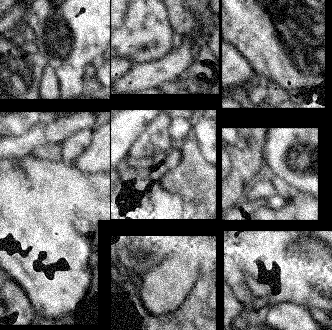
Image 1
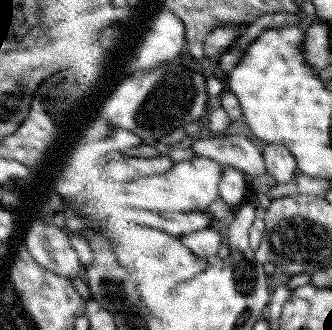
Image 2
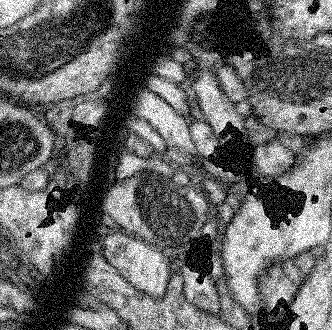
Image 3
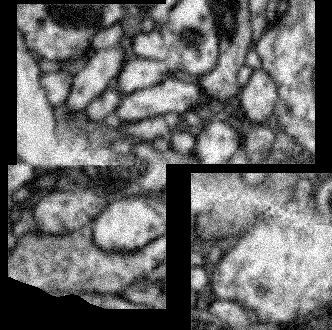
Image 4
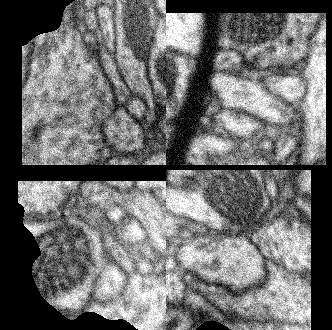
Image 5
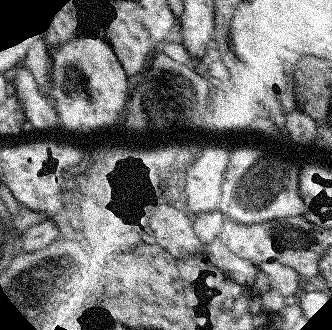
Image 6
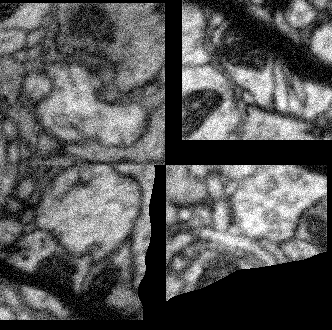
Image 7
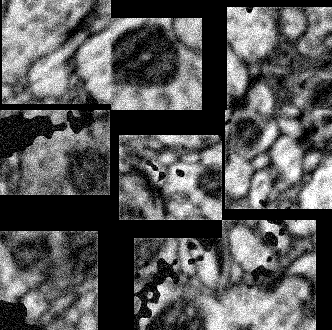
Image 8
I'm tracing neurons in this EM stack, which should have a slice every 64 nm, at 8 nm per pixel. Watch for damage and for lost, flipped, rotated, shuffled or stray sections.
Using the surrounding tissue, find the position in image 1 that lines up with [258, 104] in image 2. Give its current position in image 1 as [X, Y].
[54, 226]

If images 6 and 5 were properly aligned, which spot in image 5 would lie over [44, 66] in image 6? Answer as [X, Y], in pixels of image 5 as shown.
[212, 305]

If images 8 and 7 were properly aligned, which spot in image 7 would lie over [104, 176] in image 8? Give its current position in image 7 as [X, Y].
[99, 23]

